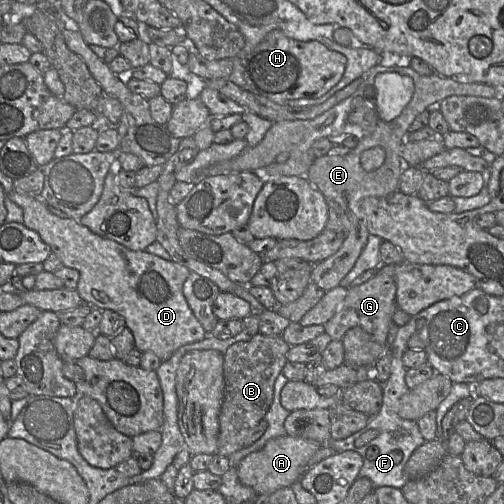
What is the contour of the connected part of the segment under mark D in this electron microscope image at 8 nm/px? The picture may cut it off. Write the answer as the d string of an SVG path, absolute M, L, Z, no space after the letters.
M15 190L6 193L6 197L22 208L22 223L39 234L62 265L79 272L76 291L83 302L92 308L113 310L124 318L126 327L134 336L137 350L153 352L164 362L184 345L206 338L208 333L183 294L184 282L191 272L187 267L102 238L76 220L54 215L39 197Z

